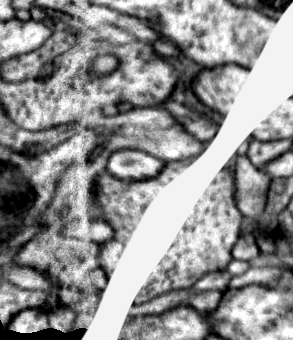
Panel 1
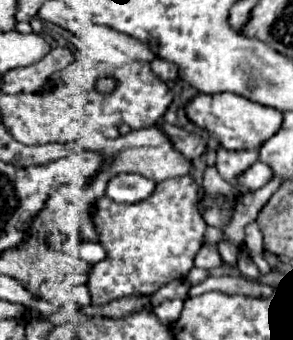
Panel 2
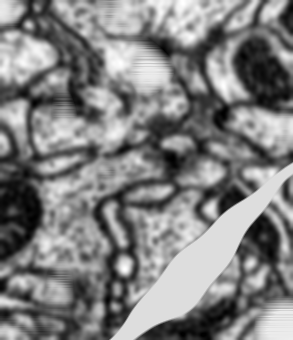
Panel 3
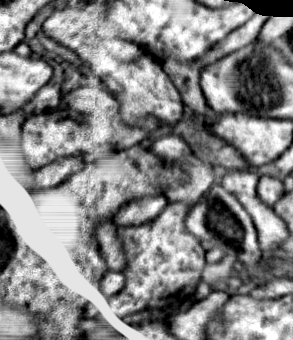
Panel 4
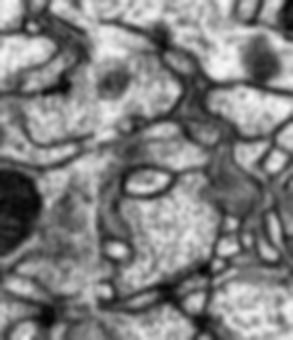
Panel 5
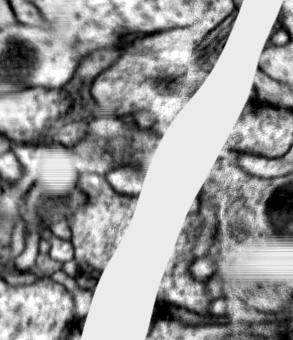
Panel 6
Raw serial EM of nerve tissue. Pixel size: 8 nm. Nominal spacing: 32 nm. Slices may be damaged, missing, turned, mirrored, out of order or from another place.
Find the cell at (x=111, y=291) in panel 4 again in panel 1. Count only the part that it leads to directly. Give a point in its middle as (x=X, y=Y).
(x=99, y=232)

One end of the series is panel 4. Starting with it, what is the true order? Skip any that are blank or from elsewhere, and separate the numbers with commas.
4, 3, 6, 5, 2, 1

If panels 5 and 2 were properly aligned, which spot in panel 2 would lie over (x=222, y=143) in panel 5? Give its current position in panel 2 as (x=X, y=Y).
(x=207, y=154)

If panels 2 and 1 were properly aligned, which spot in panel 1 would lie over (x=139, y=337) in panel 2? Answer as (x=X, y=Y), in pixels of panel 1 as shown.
(x=178, y=330)

